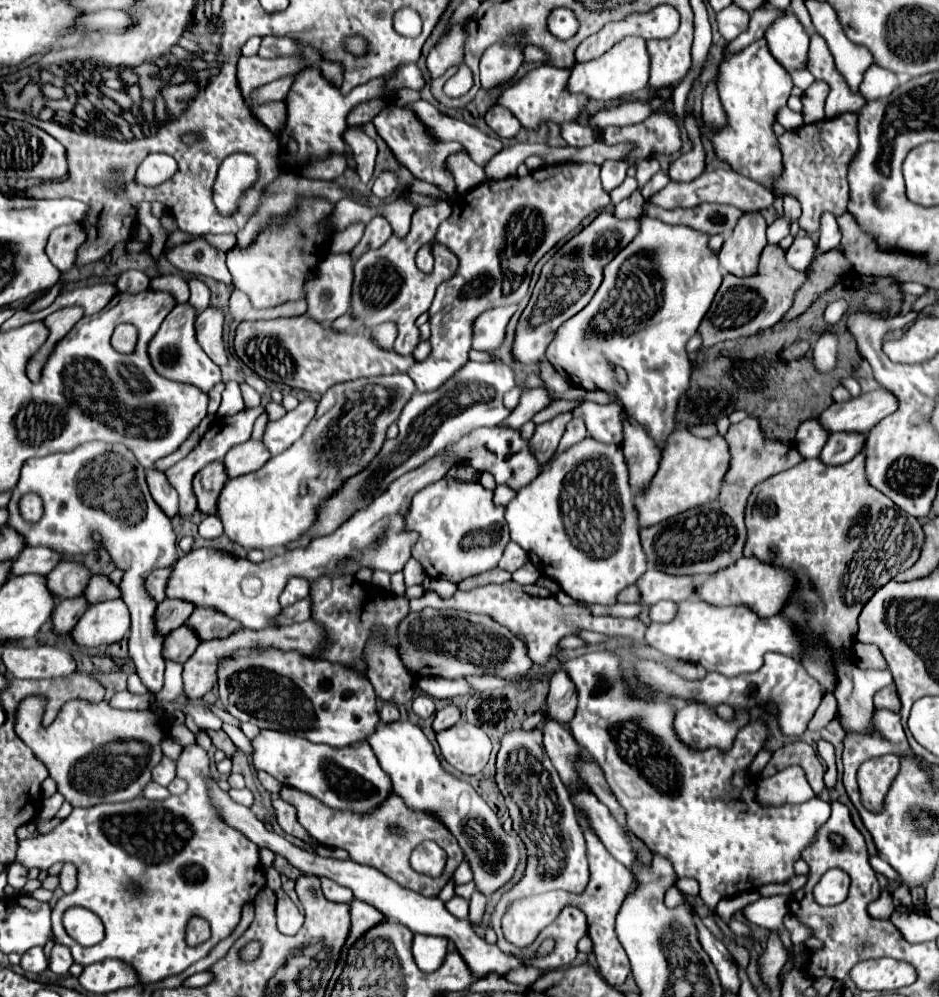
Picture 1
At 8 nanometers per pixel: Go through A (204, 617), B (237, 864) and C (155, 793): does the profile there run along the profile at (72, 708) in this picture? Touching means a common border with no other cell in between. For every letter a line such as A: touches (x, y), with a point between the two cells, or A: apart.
A: apart
B: touches (108, 802)
C: touches (145, 787)

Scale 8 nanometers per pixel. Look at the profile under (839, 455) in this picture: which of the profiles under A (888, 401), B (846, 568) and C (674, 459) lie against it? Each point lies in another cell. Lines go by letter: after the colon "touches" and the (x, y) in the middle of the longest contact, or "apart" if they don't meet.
A: touches (848, 432)
B: touches (839, 463)
C: apart

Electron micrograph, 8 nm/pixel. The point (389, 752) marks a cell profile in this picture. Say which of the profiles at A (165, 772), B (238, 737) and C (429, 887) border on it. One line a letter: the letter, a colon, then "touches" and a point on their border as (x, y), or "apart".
A: apart
B: apart
C: touches (433, 816)

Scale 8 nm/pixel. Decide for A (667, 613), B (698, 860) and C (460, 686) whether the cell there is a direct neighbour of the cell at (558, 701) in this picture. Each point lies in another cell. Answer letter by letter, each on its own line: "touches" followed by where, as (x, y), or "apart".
A: apart
B: touches (576, 691)
C: apart

